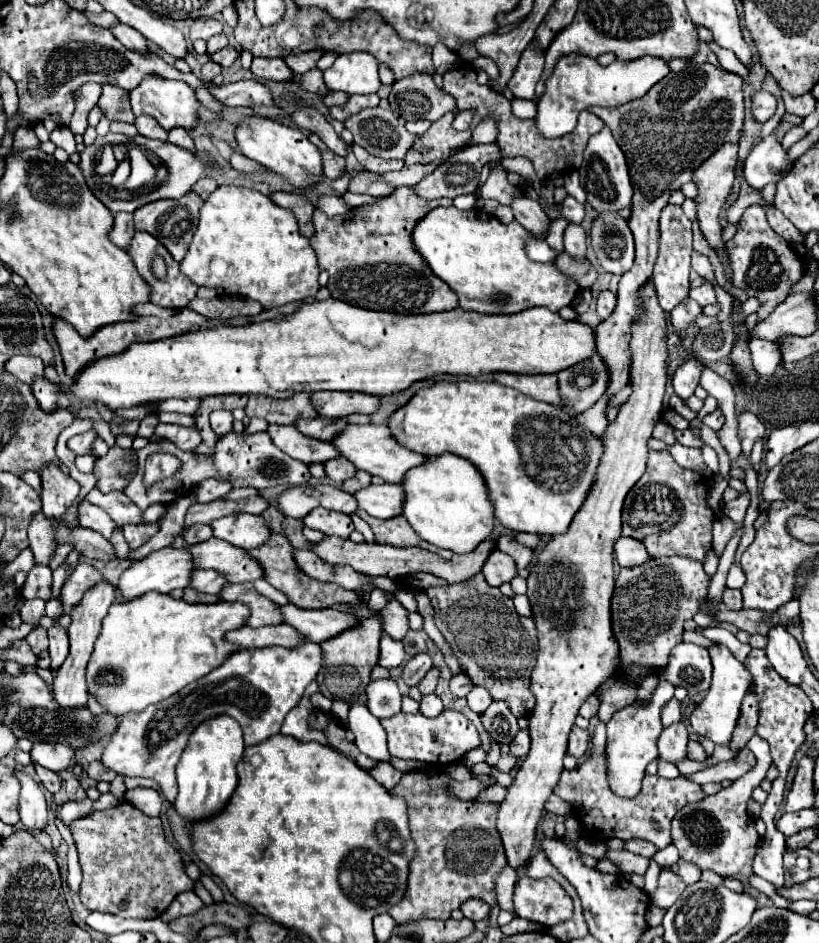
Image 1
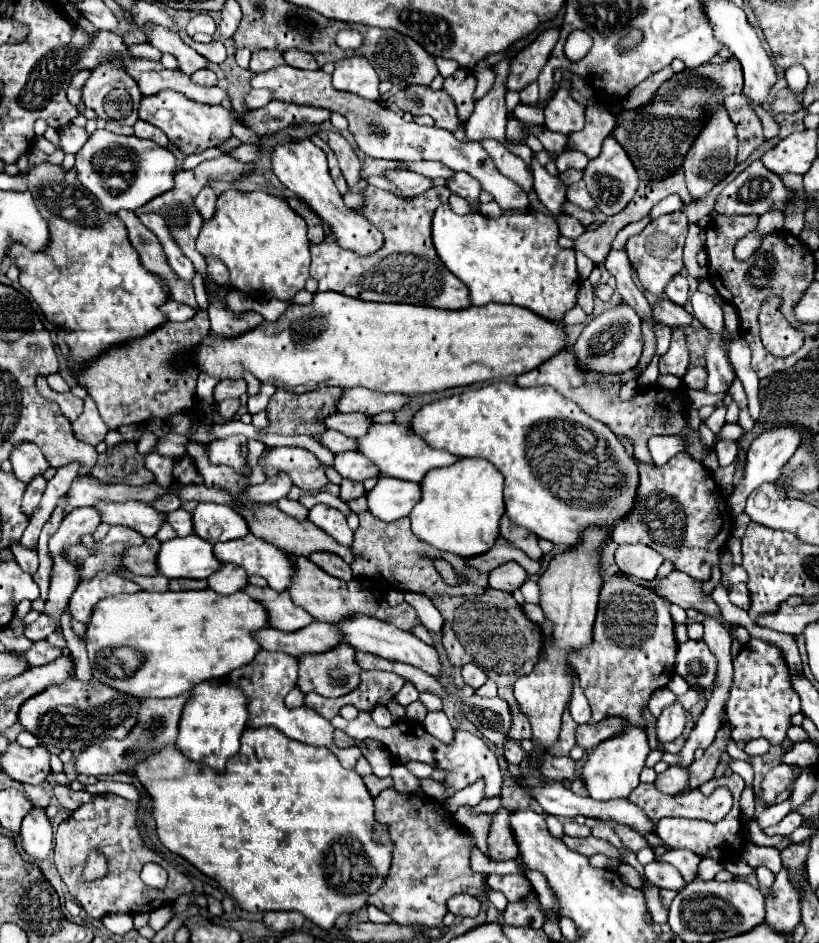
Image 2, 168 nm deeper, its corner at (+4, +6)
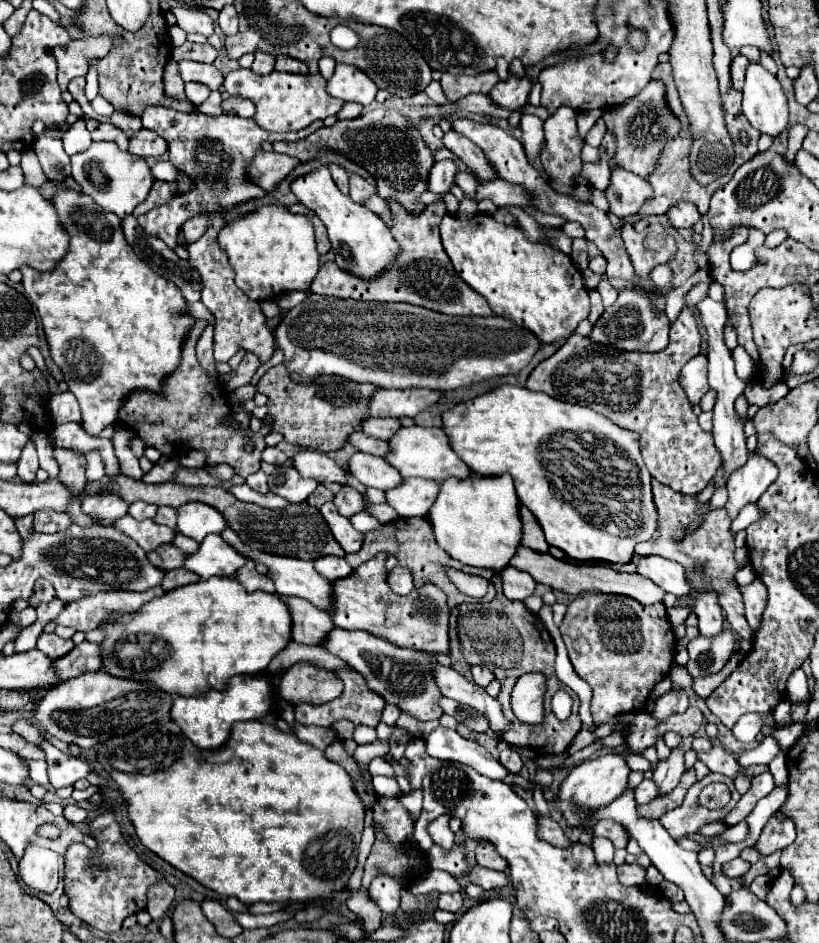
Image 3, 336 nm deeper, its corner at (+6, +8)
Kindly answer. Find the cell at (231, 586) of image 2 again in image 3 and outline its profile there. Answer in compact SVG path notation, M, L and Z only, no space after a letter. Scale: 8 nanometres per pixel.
M247 560L247 564L235 572L235 580L237 580L247 592L255 592L255 590L275 592L271 578L269 578L269 576L261 576L261 574L255 570L255 562L253 562L253 560Z

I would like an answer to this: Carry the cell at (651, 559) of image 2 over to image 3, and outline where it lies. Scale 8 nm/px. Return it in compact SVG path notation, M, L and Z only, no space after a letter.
M643 556L643 558L639 558L637 574L653 580L665 592L671 592L679 598L685 598L685 596L691 594L687 582L685 582L683 566L679 562L665 560L663 556Z

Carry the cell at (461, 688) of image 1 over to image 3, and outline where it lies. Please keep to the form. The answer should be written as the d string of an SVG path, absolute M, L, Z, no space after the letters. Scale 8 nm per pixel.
M471 666L471 674L473 674L473 682L477 686L483 686L483 688L495 678L493 672L487 670L487 668L483 668L483 666Z

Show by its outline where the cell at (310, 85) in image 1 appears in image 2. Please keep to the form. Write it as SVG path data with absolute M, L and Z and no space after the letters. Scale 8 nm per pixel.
M287 64L273 68L269 72L253 74L251 78L253 88L267 88L273 92L273 100L279 102L289 102L297 106L317 106L325 108L331 112L339 112L349 120L349 130L355 136L355 142L359 144L361 152L365 152L371 158L387 158L387 160L437 160L455 172L467 172L473 178L477 178L483 184L483 190L493 194L497 204L507 212L507 210L527 210L529 208L529 198L513 180L501 176L495 168L495 164L489 160L487 152L477 144L457 144L449 132L443 128L429 128L429 126L419 126L415 122L405 122L399 114L395 114L389 108L381 108L379 102L371 100L361 100L361 96L353 96L349 92L337 92L331 86L331 76L325 74L323 70L297 70Z

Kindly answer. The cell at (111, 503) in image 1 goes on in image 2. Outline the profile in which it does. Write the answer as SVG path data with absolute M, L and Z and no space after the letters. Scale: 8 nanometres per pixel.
M137 502L97 504L97 508L101 508L101 520L105 524L133 528L143 538L155 536L165 522L165 516L155 512L149 504L137 504Z

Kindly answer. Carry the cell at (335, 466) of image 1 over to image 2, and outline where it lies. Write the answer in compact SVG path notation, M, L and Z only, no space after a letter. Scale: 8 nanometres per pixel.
M341 452L335 456L335 470L349 480L365 482L367 478L379 478L381 470L361 452Z

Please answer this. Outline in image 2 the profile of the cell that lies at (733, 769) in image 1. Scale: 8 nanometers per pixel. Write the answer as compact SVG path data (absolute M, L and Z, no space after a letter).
M669 766L665 772L657 774L655 788L663 794L677 794L683 790L683 784L687 784L687 776L689 776L689 770Z

